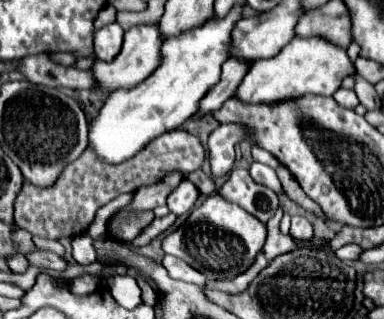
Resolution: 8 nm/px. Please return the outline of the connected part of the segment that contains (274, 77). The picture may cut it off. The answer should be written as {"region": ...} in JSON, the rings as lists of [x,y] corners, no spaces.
{"region":[[[294,37],[278,55],[258,59],[246,73],[236,97],[244,103],[276,103],[280,99],[294,99],[306,93],[332,95],[340,89],[342,79],[354,75],[356,67],[350,61],[346,49],[322,39],[322,37]]]}

